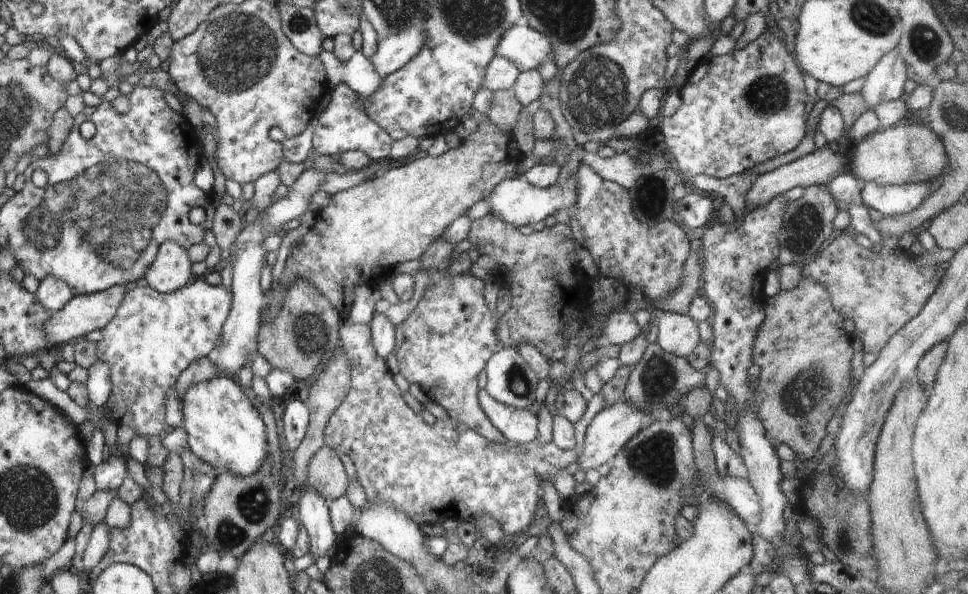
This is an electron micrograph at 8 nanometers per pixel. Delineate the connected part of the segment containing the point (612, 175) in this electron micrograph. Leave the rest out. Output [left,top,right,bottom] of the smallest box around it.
[581,152,649,189]

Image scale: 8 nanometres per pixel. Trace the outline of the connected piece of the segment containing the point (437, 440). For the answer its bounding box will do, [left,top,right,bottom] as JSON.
[325,319,607,539]

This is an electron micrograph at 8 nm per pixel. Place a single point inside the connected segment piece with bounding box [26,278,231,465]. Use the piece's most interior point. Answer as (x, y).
(154, 336)

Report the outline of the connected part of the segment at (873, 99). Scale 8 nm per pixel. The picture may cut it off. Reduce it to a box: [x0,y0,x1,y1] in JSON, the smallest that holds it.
[860,47,907,108]

